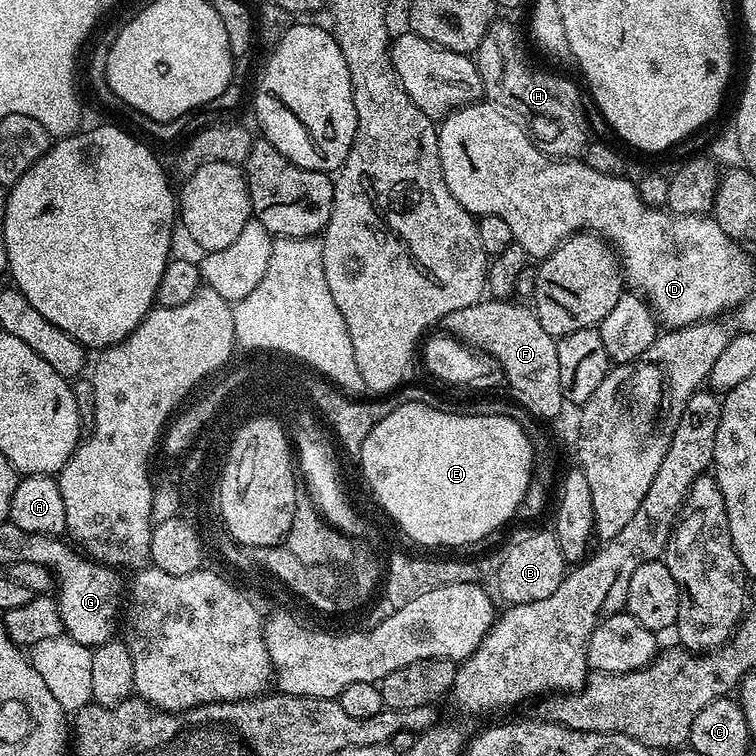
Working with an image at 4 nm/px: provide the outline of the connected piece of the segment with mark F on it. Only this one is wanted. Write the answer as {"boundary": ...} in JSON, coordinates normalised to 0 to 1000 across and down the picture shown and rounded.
{"boundary":[[[636,394],[628,402],[611,405],[611,410],[599,410],[590,415],[585,434],[591,443],[610,450],[619,460],[631,467],[649,471],[661,480],[665,501],[669,508],[683,517],[681,528],[700,548],[714,558],[730,556],[745,540],[749,530],[743,521],[743,500],[738,495],[738,454],[737,446],[722,442],[717,437],[717,426],[712,426],[708,411],[702,406],[692,407],[681,396],[657,397],[655,394]]]}

